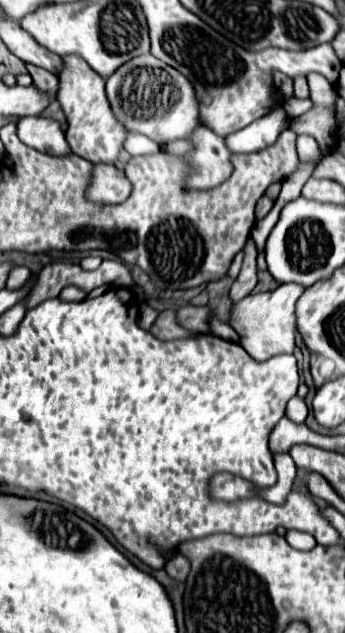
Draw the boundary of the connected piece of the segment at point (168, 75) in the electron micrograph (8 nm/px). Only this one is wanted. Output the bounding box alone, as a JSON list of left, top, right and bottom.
[106,55,200,145]

